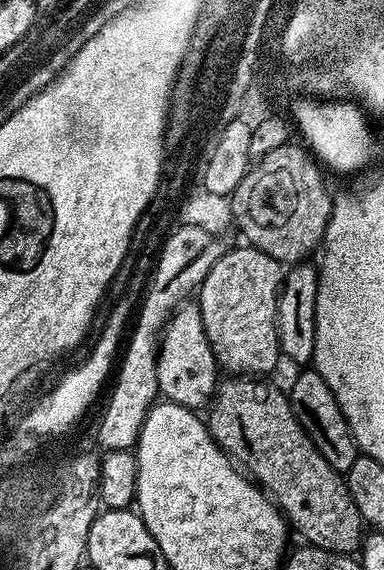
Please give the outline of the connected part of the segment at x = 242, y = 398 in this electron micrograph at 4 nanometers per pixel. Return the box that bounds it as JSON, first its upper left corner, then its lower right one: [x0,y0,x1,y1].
[206,375,366,554]

